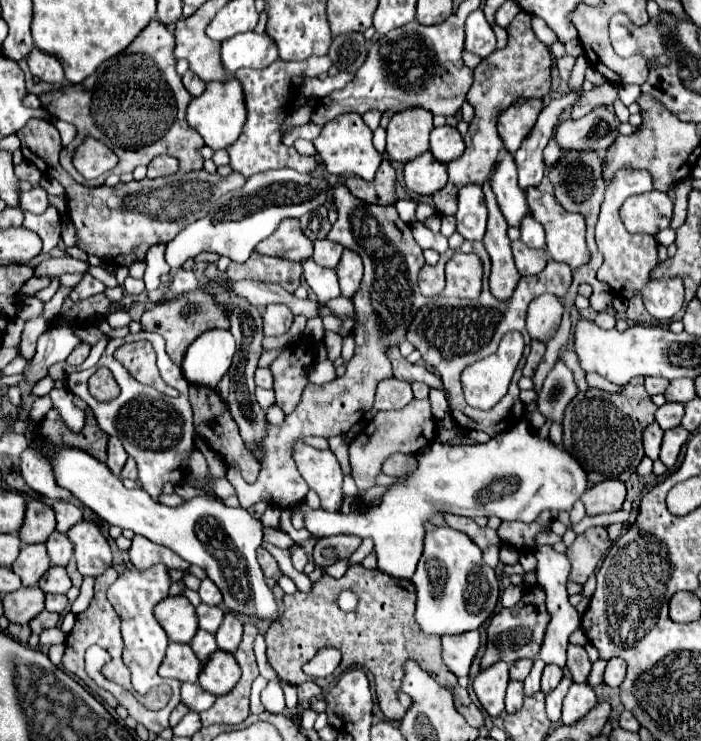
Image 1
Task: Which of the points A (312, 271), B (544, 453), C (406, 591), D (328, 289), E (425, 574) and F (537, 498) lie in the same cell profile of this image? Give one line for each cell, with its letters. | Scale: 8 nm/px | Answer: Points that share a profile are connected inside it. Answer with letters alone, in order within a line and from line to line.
A D
B F
C
E

